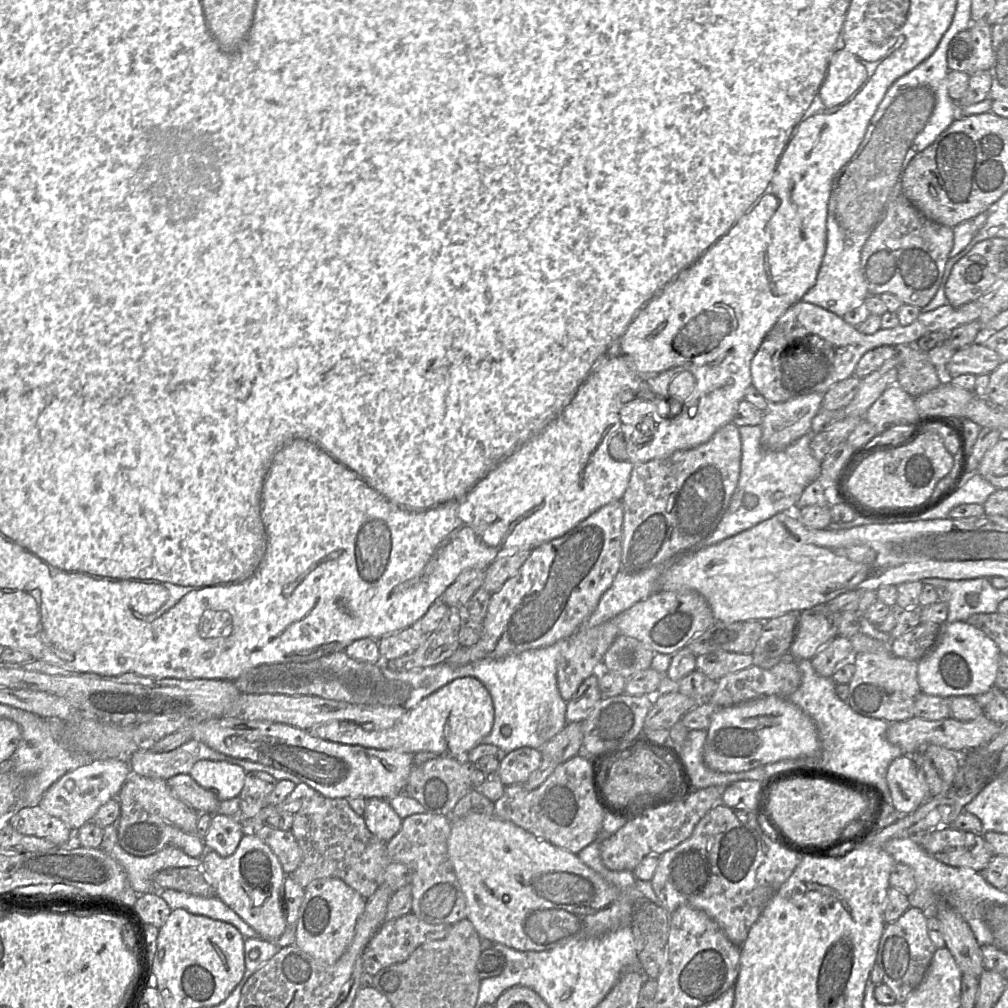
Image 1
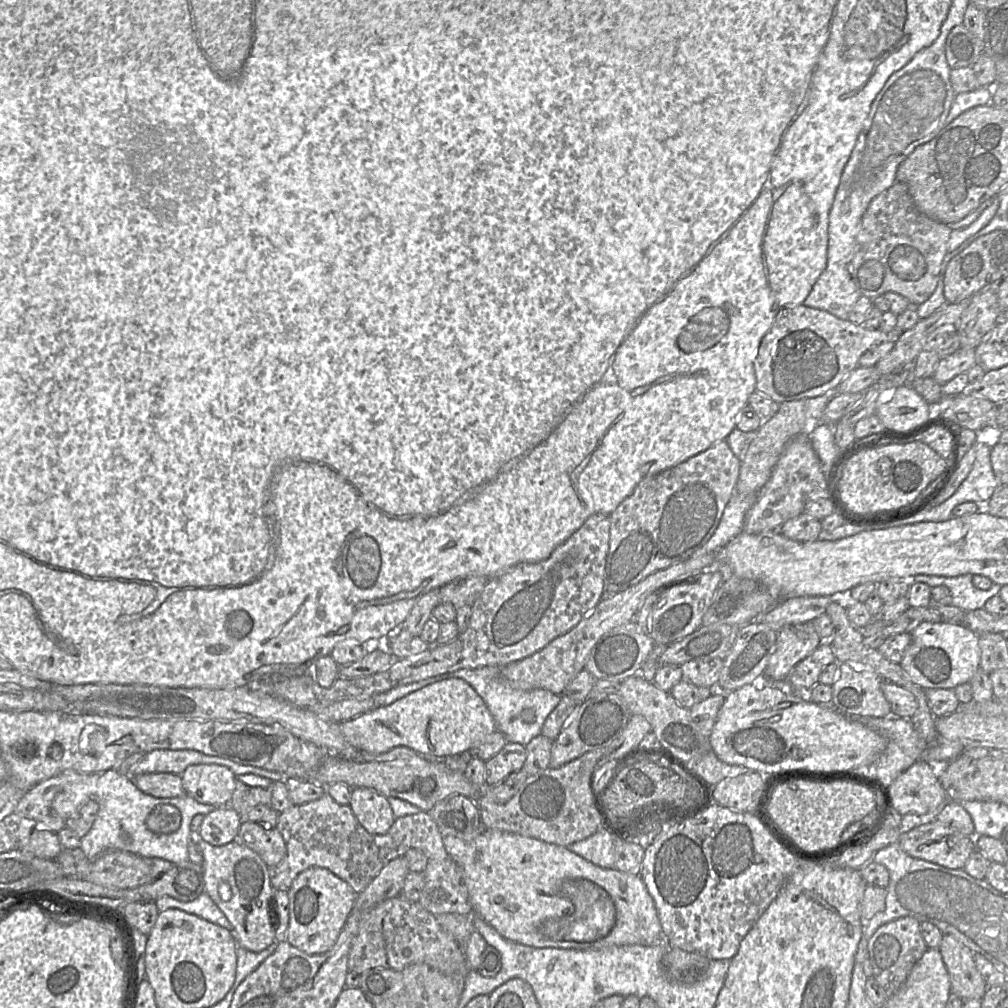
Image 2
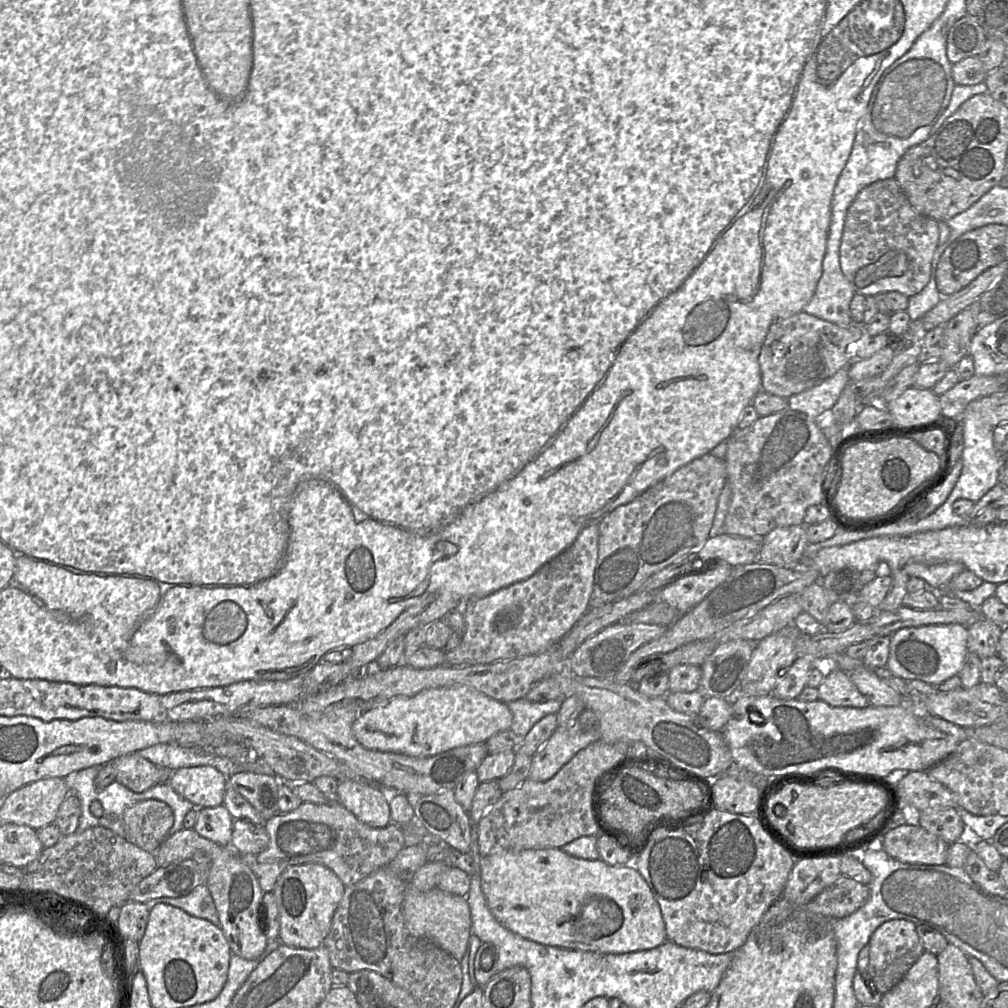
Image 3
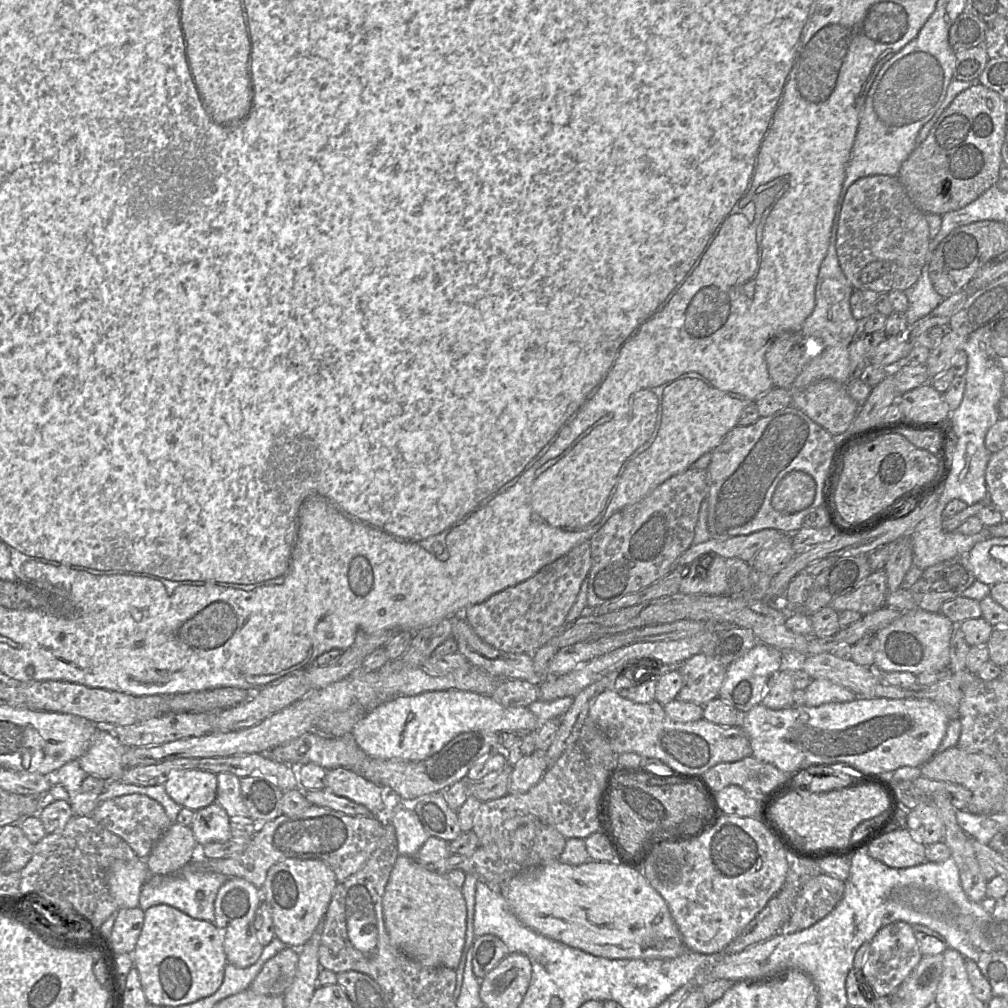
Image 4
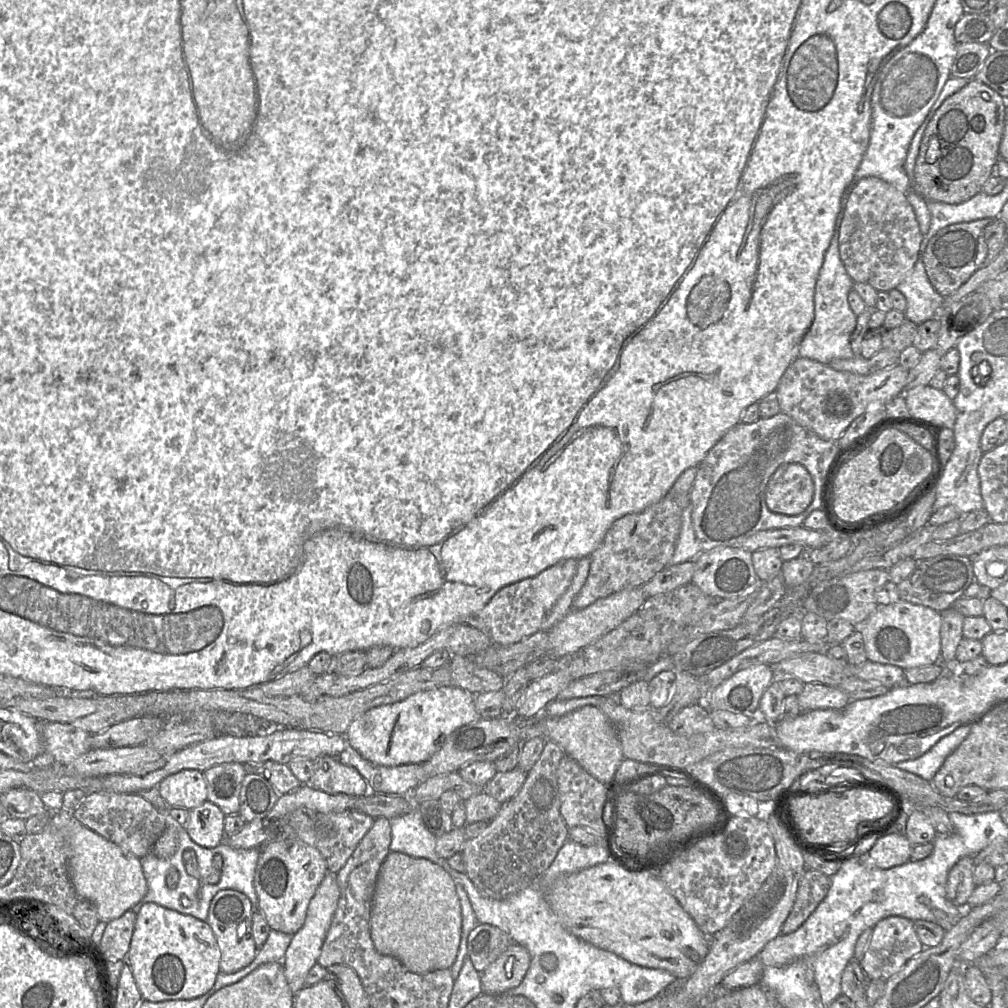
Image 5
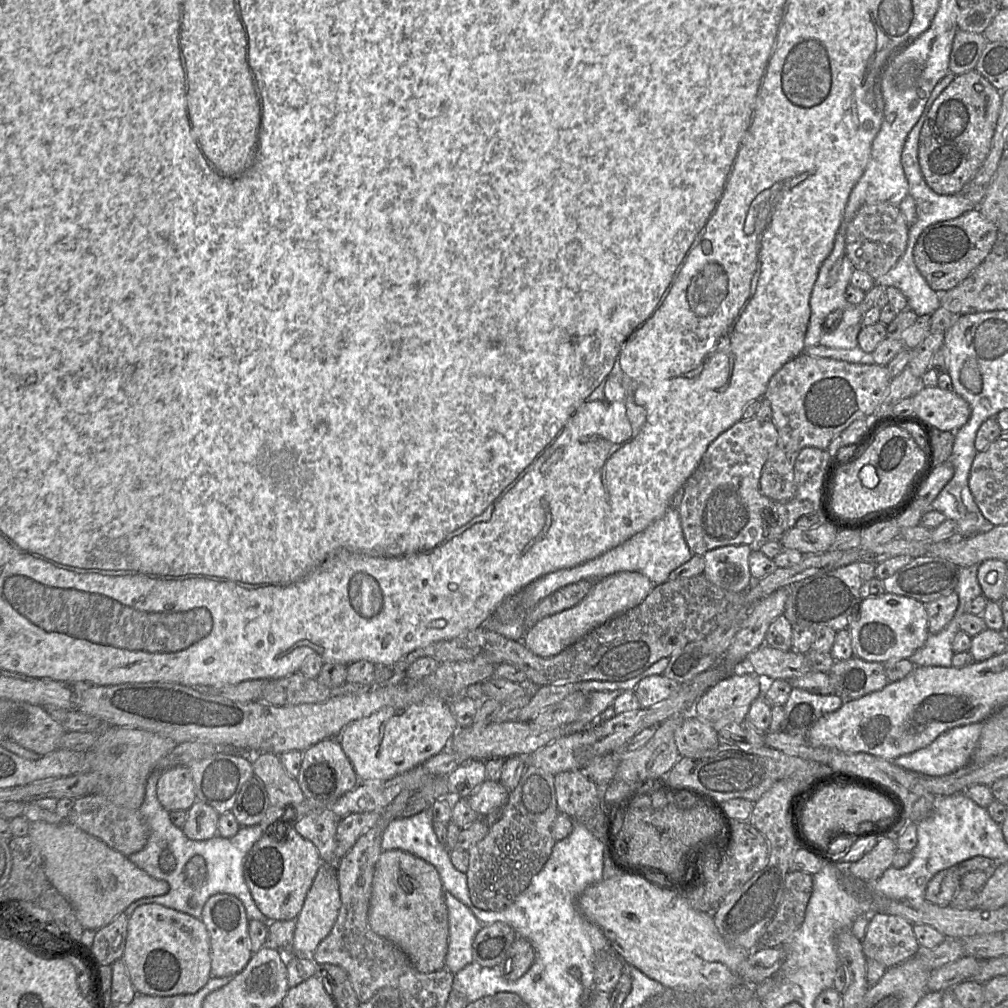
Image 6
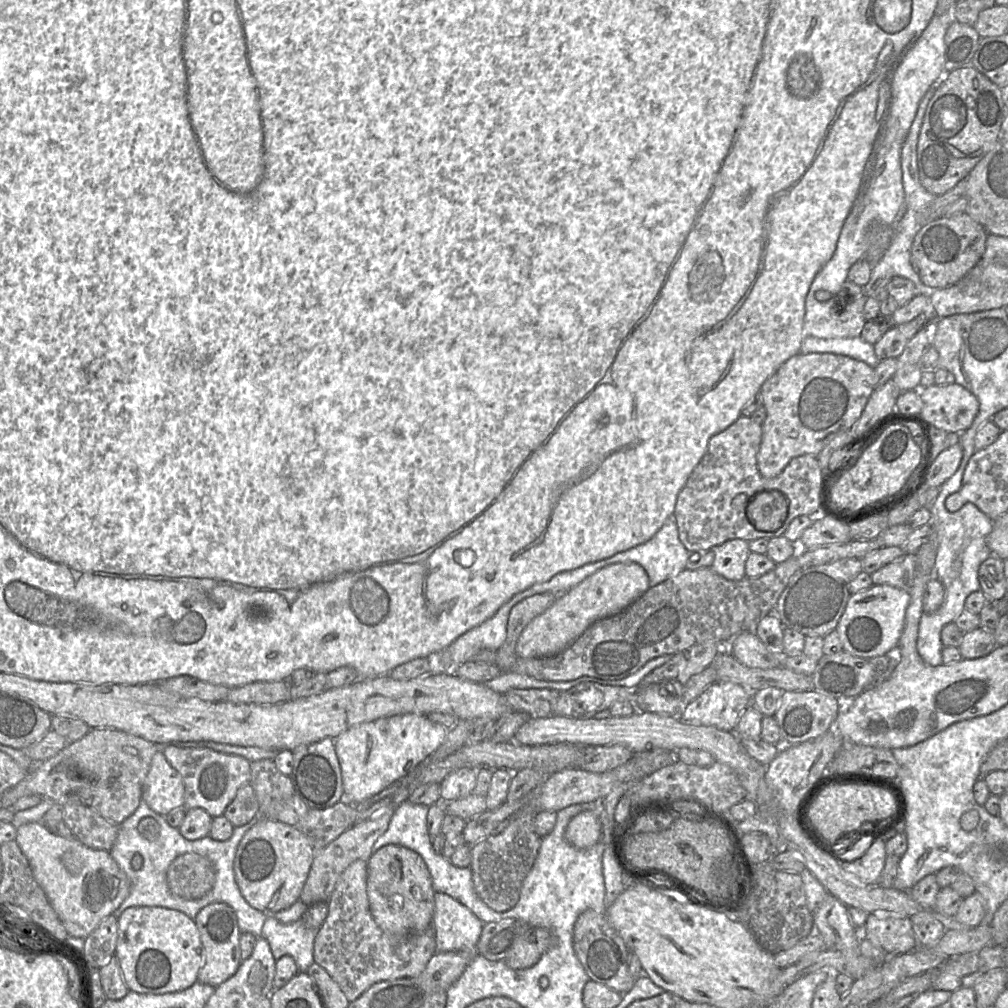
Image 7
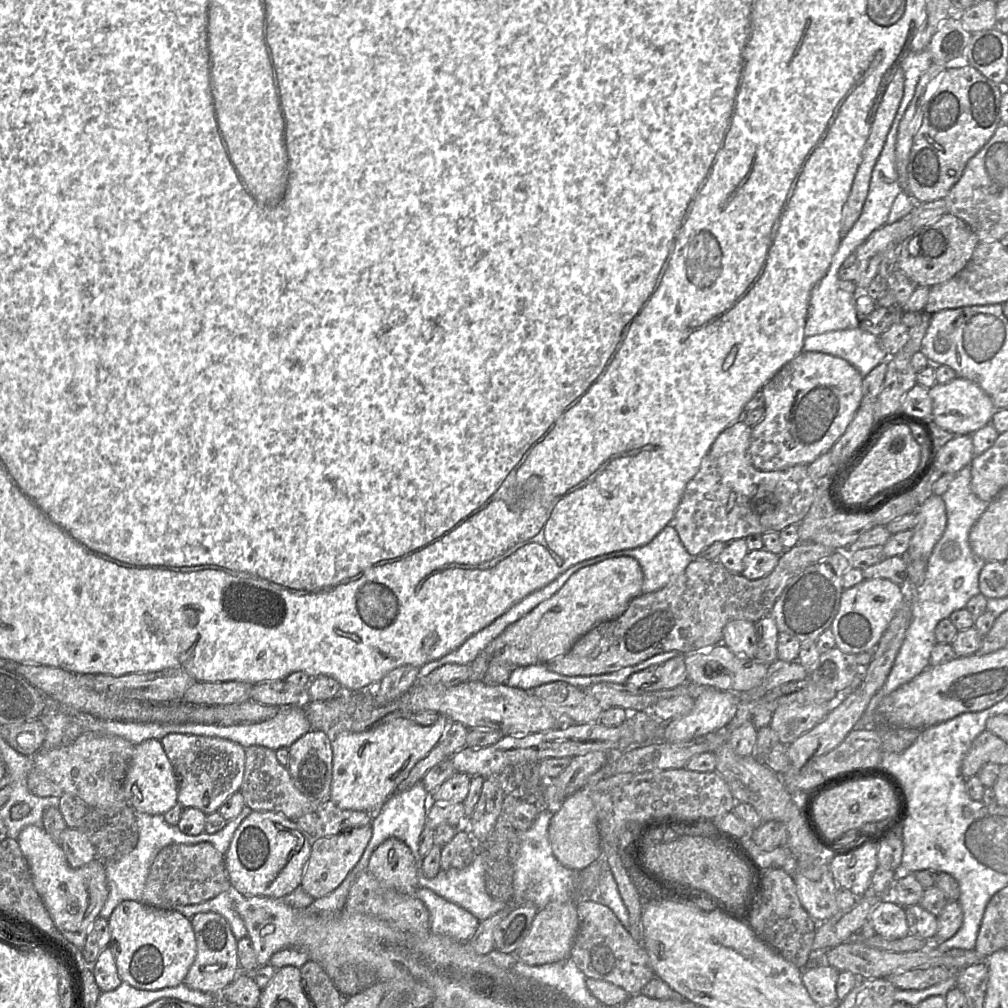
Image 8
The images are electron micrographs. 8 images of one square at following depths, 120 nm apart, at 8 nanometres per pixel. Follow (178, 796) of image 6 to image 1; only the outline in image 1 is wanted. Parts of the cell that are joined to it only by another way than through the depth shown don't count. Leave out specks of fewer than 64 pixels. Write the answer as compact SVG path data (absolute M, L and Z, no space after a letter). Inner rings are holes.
M199 760L190 771L190 776L200 786L213 792L220 801L239 796L246 774L239 765L216 760Z

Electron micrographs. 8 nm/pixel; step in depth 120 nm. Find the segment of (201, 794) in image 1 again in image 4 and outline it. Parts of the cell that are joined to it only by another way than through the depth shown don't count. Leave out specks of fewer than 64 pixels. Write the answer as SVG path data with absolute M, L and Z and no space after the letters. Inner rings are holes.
M98 727L78 762L87 775L96 776L107 783L116 781L126 769L123 763L126 750L127 747L111 727Z

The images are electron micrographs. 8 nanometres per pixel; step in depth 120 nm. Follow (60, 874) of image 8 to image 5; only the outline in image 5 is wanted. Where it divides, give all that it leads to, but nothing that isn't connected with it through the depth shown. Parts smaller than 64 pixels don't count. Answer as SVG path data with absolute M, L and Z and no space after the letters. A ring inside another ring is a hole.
M53 813L51 824L57 826L68 840L70 849L68 859L70 880L76 892L96 907L99 921L108 923L117 919L143 899L147 893L148 886L142 869L141 859L87 828L73 814Z

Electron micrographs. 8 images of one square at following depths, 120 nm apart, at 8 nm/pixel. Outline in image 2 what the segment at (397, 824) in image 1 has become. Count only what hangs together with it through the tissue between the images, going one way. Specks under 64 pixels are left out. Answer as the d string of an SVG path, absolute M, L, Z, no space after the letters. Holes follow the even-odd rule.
M352 788L349 806L359 823L373 835L387 834L396 820L387 797L370 788Z

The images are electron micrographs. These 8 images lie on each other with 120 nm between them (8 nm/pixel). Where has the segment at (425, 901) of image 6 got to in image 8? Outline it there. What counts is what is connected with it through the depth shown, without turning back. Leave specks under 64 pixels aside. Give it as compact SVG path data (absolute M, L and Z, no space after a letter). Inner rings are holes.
M388 838L376 847L367 870L381 885L398 892L414 896L420 888L413 853L398 838Z

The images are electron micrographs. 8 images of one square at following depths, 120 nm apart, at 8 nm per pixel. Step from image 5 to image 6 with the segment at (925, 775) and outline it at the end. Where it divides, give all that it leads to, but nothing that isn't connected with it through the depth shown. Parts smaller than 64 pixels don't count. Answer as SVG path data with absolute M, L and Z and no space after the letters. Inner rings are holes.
M983 722L954 727L925 748L900 756L894 764L928 776L944 776L965 767L983 728Z

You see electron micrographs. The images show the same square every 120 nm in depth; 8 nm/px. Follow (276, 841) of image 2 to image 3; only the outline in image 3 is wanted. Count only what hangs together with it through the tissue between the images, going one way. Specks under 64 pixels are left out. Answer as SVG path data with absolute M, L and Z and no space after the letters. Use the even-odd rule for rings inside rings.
M245 820L233 823L230 847L238 854L258 854L269 844L269 835L263 826Z

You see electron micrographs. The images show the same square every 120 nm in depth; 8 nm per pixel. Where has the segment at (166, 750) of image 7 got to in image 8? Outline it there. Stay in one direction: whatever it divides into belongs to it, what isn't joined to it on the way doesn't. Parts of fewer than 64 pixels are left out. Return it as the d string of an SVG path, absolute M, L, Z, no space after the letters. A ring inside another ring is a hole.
M169 733L161 740L164 751L171 762L178 781L178 803L184 807L194 807L209 815L217 812L221 805L240 787L245 771L245 748L240 744L208 736L196 736L180 733Z

